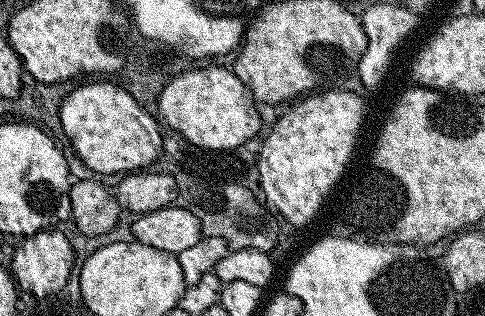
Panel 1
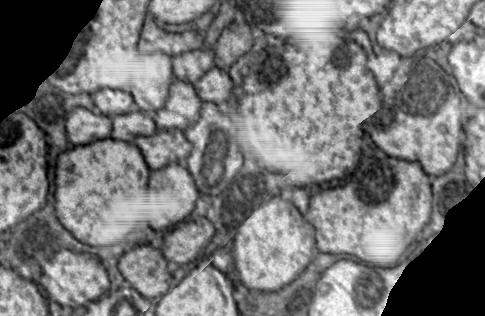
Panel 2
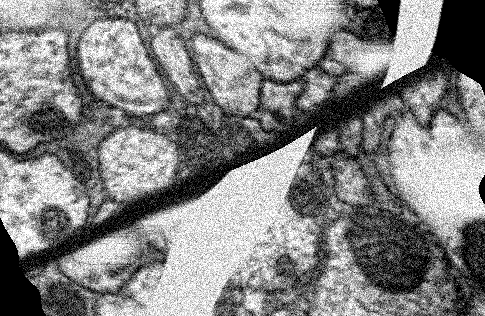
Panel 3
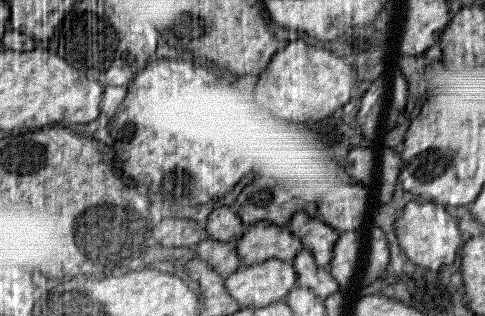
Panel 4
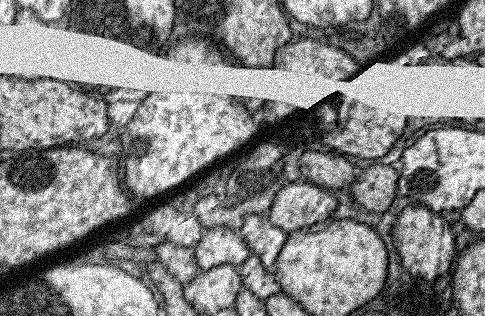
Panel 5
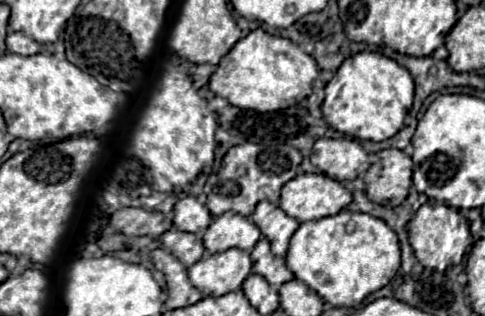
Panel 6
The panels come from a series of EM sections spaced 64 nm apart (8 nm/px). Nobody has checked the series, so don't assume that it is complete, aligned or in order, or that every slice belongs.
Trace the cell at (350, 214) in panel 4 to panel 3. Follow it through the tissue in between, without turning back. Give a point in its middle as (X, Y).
(233, 84)

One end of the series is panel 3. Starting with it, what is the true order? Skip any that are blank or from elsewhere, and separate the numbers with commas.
3, 2, 5, 1, 6, 4

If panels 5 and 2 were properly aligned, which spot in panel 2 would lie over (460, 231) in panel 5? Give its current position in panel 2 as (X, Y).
(61, 313)

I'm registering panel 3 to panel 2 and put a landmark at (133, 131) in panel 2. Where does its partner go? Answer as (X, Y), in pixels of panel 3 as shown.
(307, 87)

